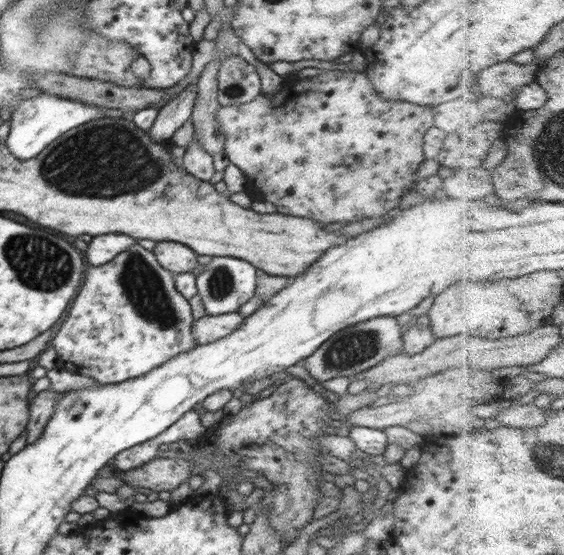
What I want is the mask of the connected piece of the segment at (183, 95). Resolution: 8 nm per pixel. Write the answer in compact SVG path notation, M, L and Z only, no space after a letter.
M197 82L186 87L180 94L159 108L159 114L149 132L153 141L166 140L189 119L197 100Z

